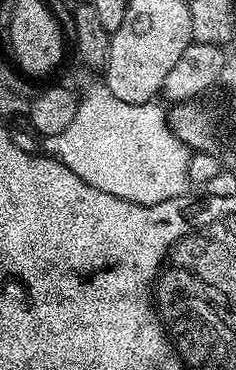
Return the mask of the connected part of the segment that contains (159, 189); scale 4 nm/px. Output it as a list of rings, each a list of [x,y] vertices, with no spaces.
[[[103,82],[100,83],[92,83],[88,88],[83,92],[82,90],[79,92],[78,98],[80,100],[80,104],[78,105],[78,113],[74,113],[74,121],[70,121],[70,125],[66,129],[62,129],[62,133],[58,133],[57,135],[47,136],[43,140],[44,147],[43,150],[47,152],[47,154],[51,155],[53,159],[57,159],[62,165],[66,165],[66,169],[71,169],[73,173],[78,173],[78,177],[82,177],[82,181],[86,181],[86,185],[94,185],[94,189],[102,189],[102,193],[110,193],[114,197],[118,197],[119,199],[125,199],[126,201],[130,201],[131,203],[157,203],[158,201],[170,201],[171,199],[181,198],[185,193],[184,190],[189,190],[190,184],[188,182],[188,157],[189,157],[189,149],[182,141],[178,141],[178,137],[174,137],[174,133],[168,128],[168,116],[166,114],[165,108],[162,106],[159,107],[159,102],[153,101],[150,103],[131,103],[130,101],[118,101],[118,97],[114,97],[114,93],[110,93],[110,89]]]

